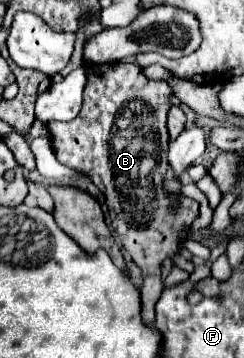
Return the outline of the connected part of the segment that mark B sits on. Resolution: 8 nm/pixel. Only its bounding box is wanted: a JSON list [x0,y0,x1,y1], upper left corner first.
[46,62,198,324]

